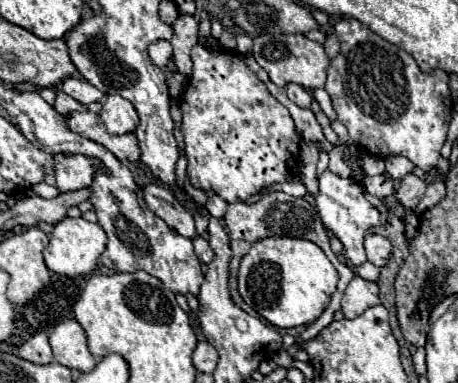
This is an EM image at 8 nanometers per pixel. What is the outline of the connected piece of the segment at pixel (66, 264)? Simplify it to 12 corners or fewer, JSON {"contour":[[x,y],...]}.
{"contour":[[55,224],[45,264],[63,276],[89,274],[107,246],[99,224]]}

